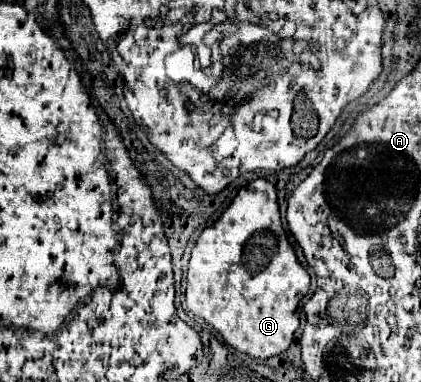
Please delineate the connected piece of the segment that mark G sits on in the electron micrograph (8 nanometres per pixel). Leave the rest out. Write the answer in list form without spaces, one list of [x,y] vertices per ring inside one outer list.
[[[258,178],[242,187],[220,220],[200,234],[192,248],[186,282],[187,308],[220,332],[226,344],[234,350],[242,350],[257,359],[267,359],[278,356],[294,342],[294,332],[298,330],[298,304],[308,294],[310,276],[288,242],[280,220],[276,190],[268,180]]]

